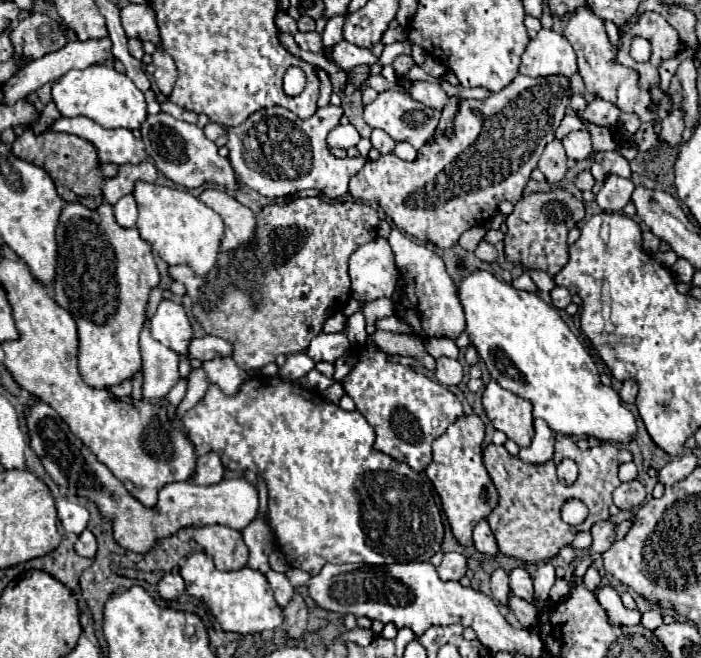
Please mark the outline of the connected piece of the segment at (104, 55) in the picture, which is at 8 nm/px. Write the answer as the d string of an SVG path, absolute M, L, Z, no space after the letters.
M100 38L100 40L86 40L86 42L68 42L64 48L56 50L56 52L50 52L50 54L44 54L42 58L38 60L32 60L30 64L26 64L16 76L12 76L8 82L2 84L2 92L4 92L4 104L6 106L12 106L16 104L18 100L24 100L26 96L30 96L32 92L36 92L40 86L48 84L48 82L54 82L58 80L62 74L66 74L66 70L72 70L72 68L86 68L86 66L92 66L92 64L104 64L112 60L112 42L110 38Z

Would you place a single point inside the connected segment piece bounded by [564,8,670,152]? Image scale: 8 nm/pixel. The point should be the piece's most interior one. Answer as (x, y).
(604, 78)

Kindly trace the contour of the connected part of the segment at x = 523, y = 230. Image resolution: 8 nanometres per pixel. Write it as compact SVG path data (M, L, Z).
M556 188L556 192L544 192L544 194L528 194L522 196L514 204L514 212L506 218L506 238L504 238L504 254L506 260L512 264L522 264L528 270L542 270L544 272L544 260L546 260L546 272L550 276L558 274L566 260L568 260L568 248L566 248L566 236L568 232L584 218L584 204L582 200L574 198L570 192L558 192L562 188Z

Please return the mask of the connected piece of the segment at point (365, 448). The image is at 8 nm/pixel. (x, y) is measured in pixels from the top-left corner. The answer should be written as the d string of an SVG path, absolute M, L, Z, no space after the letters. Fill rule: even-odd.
M254 376L254 378L246 380L234 396L226 396L216 384L210 384L206 396L182 416L182 422L184 422L184 430L188 432L188 438L194 444L198 456L208 454L208 452L216 452L222 458L222 464L226 462L226 466L230 470L236 470L236 472L252 470L252 472L256 472L264 478L266 488L268 488L268 496L270 496L268 498L268 524L270 524L270 528L276 536L280 552L286 556L286 562L290 566L300 568L308 574L318 574L326 562L332 562L332 564L346 564L346 562L364 562L364 564L428 562L430 556L440 552L444 526L442 526L440 510L436 506L430 482L426 482L426 478L422 474L410 470L410 466L406 466L404 462L398 462L398 460L374 450L372 448L374 446L374 428L366 422L366 418L358 410L346 412L340 406L336 406L332 402L326 402L320 394L314 394L314 400L310 400L310 398L306 398L306 394L296 390L296 386L292 382L286 382L278 376L274 376L274 378L272 376Z

